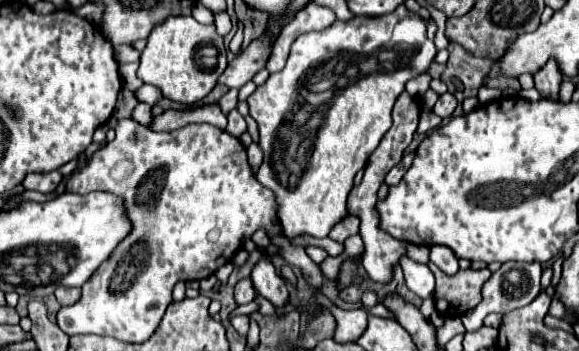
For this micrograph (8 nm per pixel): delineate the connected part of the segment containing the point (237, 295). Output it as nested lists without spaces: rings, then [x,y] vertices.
[[[244,279],[244,281],[240,281],[240,283],[234,287],[234,299],[236,299],[238,305],[250,303],[250,301],[254,299],[254,295],[256,295],[256,291],[254,291],[250,279]]]

